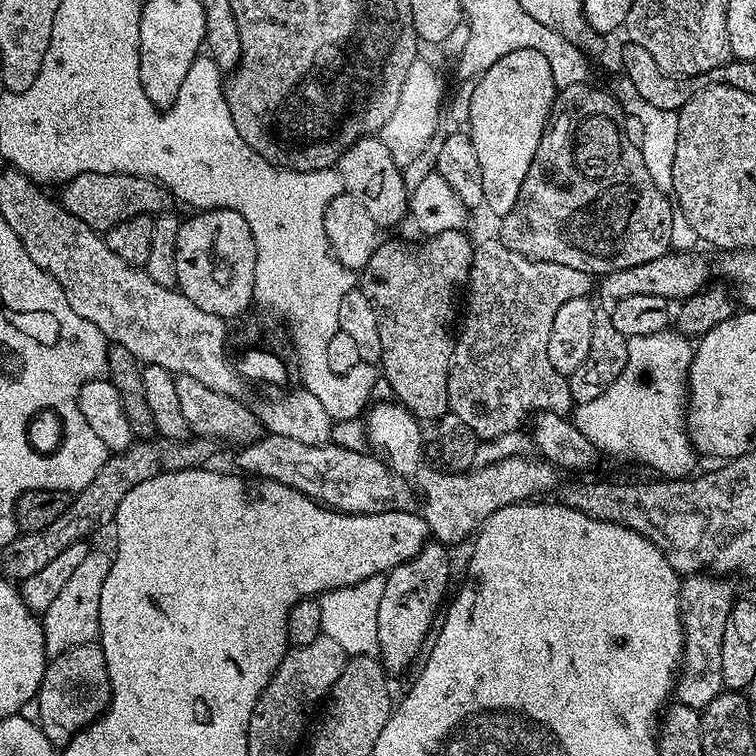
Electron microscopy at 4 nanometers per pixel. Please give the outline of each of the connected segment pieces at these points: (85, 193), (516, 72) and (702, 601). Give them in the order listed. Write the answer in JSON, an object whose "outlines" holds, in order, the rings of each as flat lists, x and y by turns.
{"outlines":[[[92,172,78,174,58,192,61,206,70,214,82,218,86,226,96,232,107,234,114,226,130,218,151,216,153,218,173,207,174,197,165,185,148,176,135,176,125,172]],[[514,50,514,54,498,58,498,62,494,62,494,66,490,66,490,70,475,81,466,131,474,142,478,162,482,165,483,207,489,208,496,218,510,214,510,210,514,210,514,202,518,202,518,190,522,190,522,182,526,182,526,170,530,170,530,162,534,162,534,154,553,115,557,95,554,74,550,74,550,62,546,62,545,56,538,54,538,50]],[[688,574,681,579,680,582,680,625,684,631,684,655,682,657,682,667,679,669,676,683,674,685,675,703,685,704,697,710,703,710,706,706,710,706,710,702,714,702,714,698,718,698,718,694,725,691,724,679,722,678,722,638,726,634,726,618,730,614,734,603,734,595,732,596,731,579,725,578,720,574]]]}

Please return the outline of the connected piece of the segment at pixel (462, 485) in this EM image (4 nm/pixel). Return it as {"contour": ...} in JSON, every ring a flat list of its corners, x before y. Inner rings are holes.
{"contour":[[380,402,375,406,377,408,374,408,374,406,369,407,366,412,367,439,370,444,372,442,376,446,377,449,375,448,375,451,382,457,384,463,412,485,413,489,418,493,419,499,420,496,424,499,422,515,424,521,428,523,429,533,445,546,460,544,468,535,469,539,479,529,480,525,490,518,490,514,494,514,511,504,522,504,531,501,533,498,539,497,536,496,539,492,548,492,552,487,553,491,561,483,561,473,552,461,543,458,531,460,531,455,528,454,511,456,502,462,494,462,490,466,476,468,472,471,453,472,444,470,444,473,440,473,436,469,439,467,433,466,425,459,424,446,426,436,420,433,421,425,412,421,413,417,410,414,410,410,406,410,398,402]]}

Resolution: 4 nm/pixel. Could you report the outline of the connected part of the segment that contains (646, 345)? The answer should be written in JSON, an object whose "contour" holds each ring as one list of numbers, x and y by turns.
{"contour":[[676,330,631,337,622,374,618,374,615,382,603,389,598,398,581,403,575,409,574,423,578,430,582,430,601,453,637,460,669,480,691,477,697,471,698,459,688,436,686,419,688,371,693,351,689,337,681,336]]}

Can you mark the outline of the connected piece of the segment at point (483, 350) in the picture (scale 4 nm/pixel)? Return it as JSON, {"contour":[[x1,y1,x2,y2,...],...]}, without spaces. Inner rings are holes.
{"contour":[[497,237,475,245,472,253,471,274,466,286,468,300,457,334,456,349,448,375,448,406,451,415,462,418,480,440,493,440,517,431,523,416,542,412,563,413,574,401,572,388,565,377,550,363,549,342,554,317,563,303,572,297,589,295,594,280,591,273,571,269,556,262,538,262,510,250]]}

